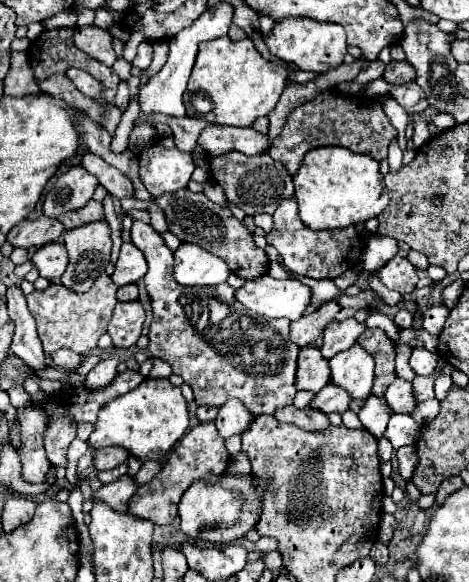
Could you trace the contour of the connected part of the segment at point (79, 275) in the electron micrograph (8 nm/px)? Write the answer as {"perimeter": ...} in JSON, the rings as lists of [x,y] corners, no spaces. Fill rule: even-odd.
{"perimeter":[[[88,222],[88,226],[66,232],[64,246],[68,250],[70,262],[60,282],[74,292],[90,290],[92,282],[104,272],[106,264],[110,262],[112,238],[108,222]]]}

